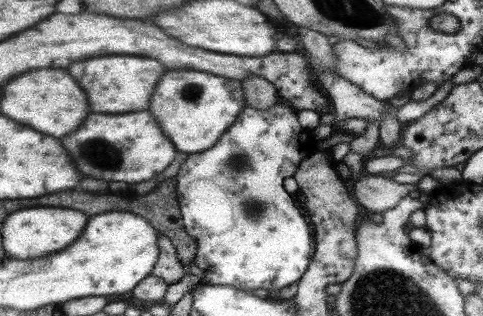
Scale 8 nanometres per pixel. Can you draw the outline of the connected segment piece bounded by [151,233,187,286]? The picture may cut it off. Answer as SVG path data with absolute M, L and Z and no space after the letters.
M160 233L158 246L161 248L160 260L151 276L161 279L168 286L176 284L187 274L187 267L181 263L180 256L170 237Z

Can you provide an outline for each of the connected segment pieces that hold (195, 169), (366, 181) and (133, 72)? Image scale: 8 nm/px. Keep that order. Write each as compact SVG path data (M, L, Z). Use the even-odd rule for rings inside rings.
M282 101L266 110L248 105L245 108L233 124L234 128L228 130L230 134L226 134L214 150L205 150L198 156L192 154L182 164L176 176L182 224L196 241L195 264L204 271L202 284L232 286L237 290L280 290L305 277L312 250L310 224L294 204L294 198L282 188L282 182L294 177L302 160L317 152L318 140L313 129L300 125L294 108Z
M365 175L353 183L349 183L351 196L368 210L381 212L393 209L402 197L412 190L419 190L418 183L396 184L390 178L381 175Z
M102 56L102 58L90 58L84 62L74 62L74 66L68 68L70 74L74 74L74 78L78 78L78 82L82 82L82 90L86 90L86 94L90 94L90 110L92 112L102 112L102 114L124 114L128 112L138 112L138 110L148 110L150 106L150 98L154 92L154 84L156 80L162 76L164 68L160 66L160 62L150 60L150 58L138 58L138 56Z

